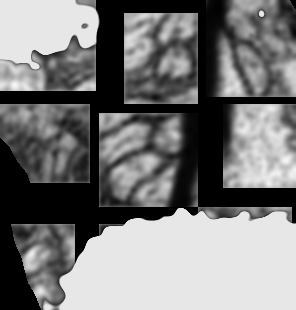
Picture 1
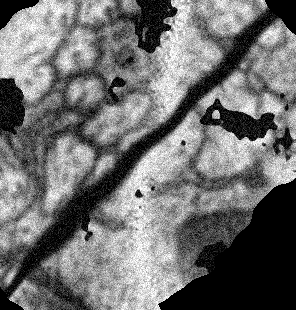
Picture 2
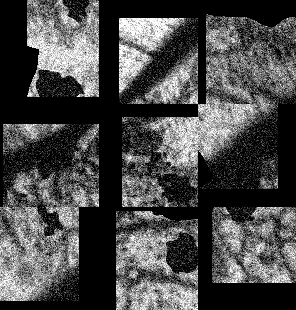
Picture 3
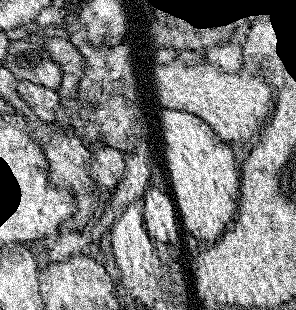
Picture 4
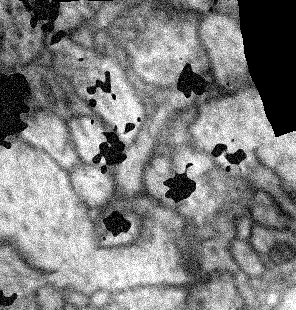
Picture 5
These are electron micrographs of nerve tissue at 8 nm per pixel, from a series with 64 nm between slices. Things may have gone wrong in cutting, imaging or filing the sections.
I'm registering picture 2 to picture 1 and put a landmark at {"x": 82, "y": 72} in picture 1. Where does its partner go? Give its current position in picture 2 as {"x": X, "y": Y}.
{"x": 38, "y": 138}

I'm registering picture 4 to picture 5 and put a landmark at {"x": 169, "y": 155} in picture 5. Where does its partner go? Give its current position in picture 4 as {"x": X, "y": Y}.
{"x": 99, "y": 188}

